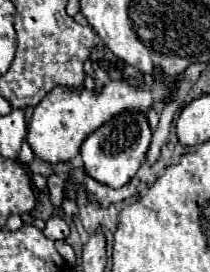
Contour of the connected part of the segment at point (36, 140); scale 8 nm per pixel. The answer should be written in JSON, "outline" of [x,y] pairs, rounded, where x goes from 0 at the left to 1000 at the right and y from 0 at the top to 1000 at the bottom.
{"outline":[[[748,243],[729,272],[681,279],[681,294],[614,287],[614,294],[529,294],[481,331],[405,331],[405,324],[252,324],[157,404],[129,522],[157,544],[167,574],[262,603],[262,596],[319,596],[376,566],[376,544],[395,515],[443,493],[471,463],[490,463],[538,426],[643,404],[681,426],[748,382],[748,375],[814,375],[843,368],[843,279],[786,279],[767,250]]]}

